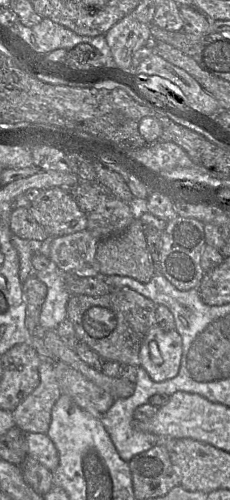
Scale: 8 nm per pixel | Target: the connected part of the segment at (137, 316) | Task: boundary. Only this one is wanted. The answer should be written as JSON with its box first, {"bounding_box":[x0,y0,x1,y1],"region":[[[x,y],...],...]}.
{"bounding_box":[66,287,157,367],"region":[[[112,287],[109,293],[102,296],[88,296],[88,295],[71,296],[67,302],[66,311],[67,311],[67,319],[69,319],[72,322],[79,342],[84,342],[85,344],[87,344],[93,351],[95,351],[102,358],[103,361],[114,361],[120,363],[121,365],[133,365],[139,367],[140,366],[139,352],[142,342],[149,329],[152,326],[157,325],[156,306],[157,305],[152,300],[129,287]]]}

